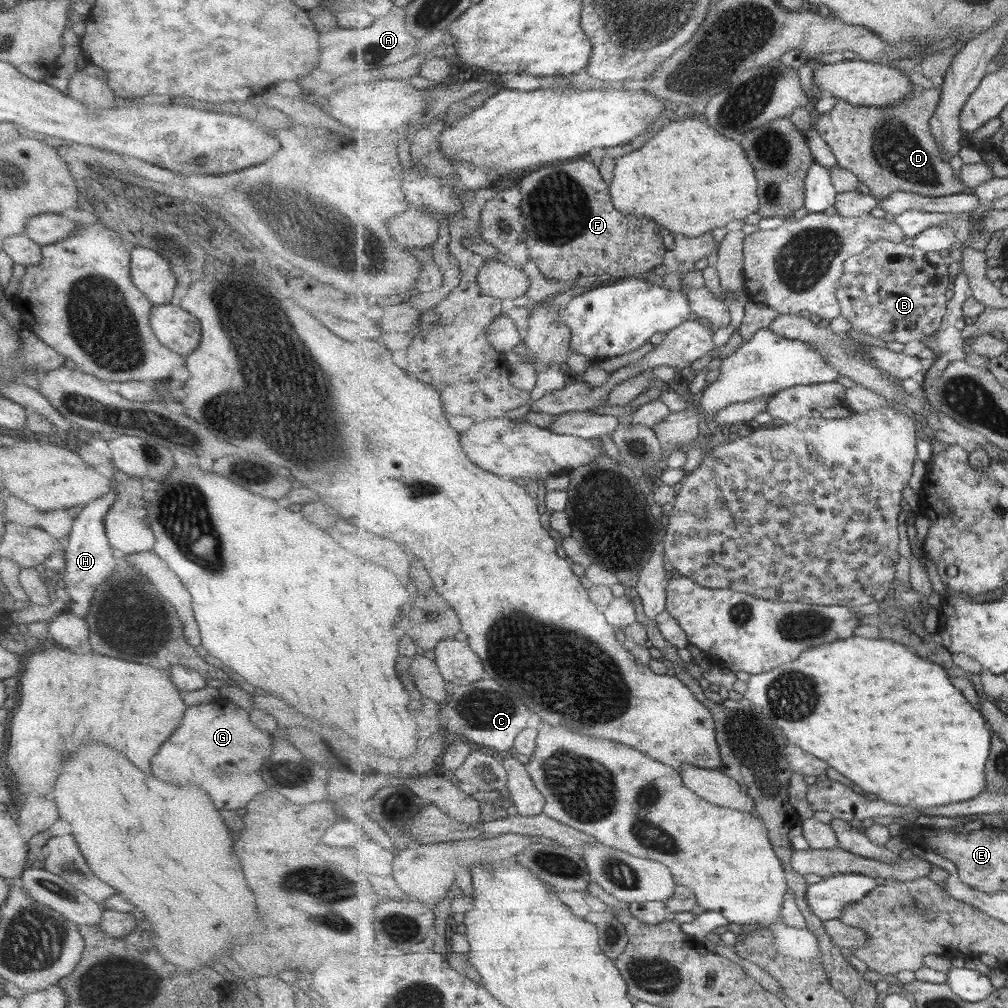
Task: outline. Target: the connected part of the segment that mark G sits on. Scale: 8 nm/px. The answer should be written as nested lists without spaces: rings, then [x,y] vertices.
[[[221,696],[202,706],[186,706],[175,732],[163,742],[163,750],[151,758],[153,776],[177,786],[195,784],[209,794],[216,809],[245,808],[255,795],[271,789],[261,778],[260,768],[270,755],[272,737],[255,728],[248,713]]]

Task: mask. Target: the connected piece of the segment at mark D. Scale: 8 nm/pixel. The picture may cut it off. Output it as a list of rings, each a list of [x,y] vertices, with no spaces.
[[[917,87],[913,96],[895,106],[854,106],[837,101],[829,113],[815,116],[813,128],[831,148],[838,161],[837,166],[854,173],[879,201],[897,191],[935,198],[968,192],[969,189],[961,177],[957,179],[953,168],[947,161],[943,161],[943,150],[939,149],[939,141],[935,141],[931,120],[942,103],[942,96],[941,88],[924,90]]]

